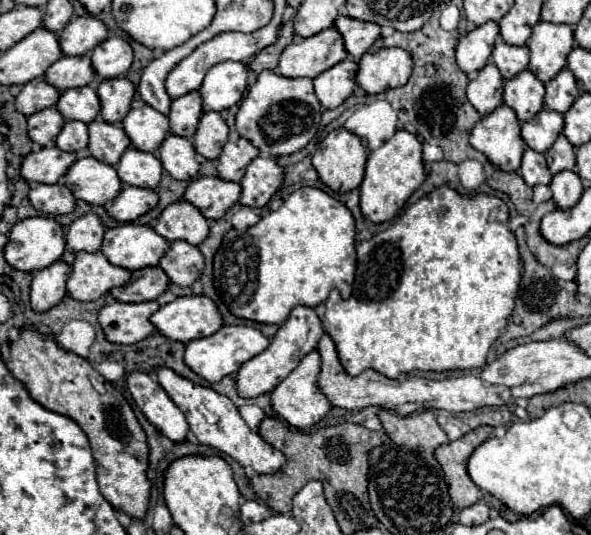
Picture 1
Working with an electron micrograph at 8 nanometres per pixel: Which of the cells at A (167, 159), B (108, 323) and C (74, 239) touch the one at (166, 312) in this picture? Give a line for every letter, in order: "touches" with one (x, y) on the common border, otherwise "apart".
A: apart
B: touches (151, 316)
C: apart

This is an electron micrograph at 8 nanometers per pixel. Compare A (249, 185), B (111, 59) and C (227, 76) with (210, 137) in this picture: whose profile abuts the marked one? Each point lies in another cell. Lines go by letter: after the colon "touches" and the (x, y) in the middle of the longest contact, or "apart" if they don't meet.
A: apart
B: apart
C: touches (212, 110)

